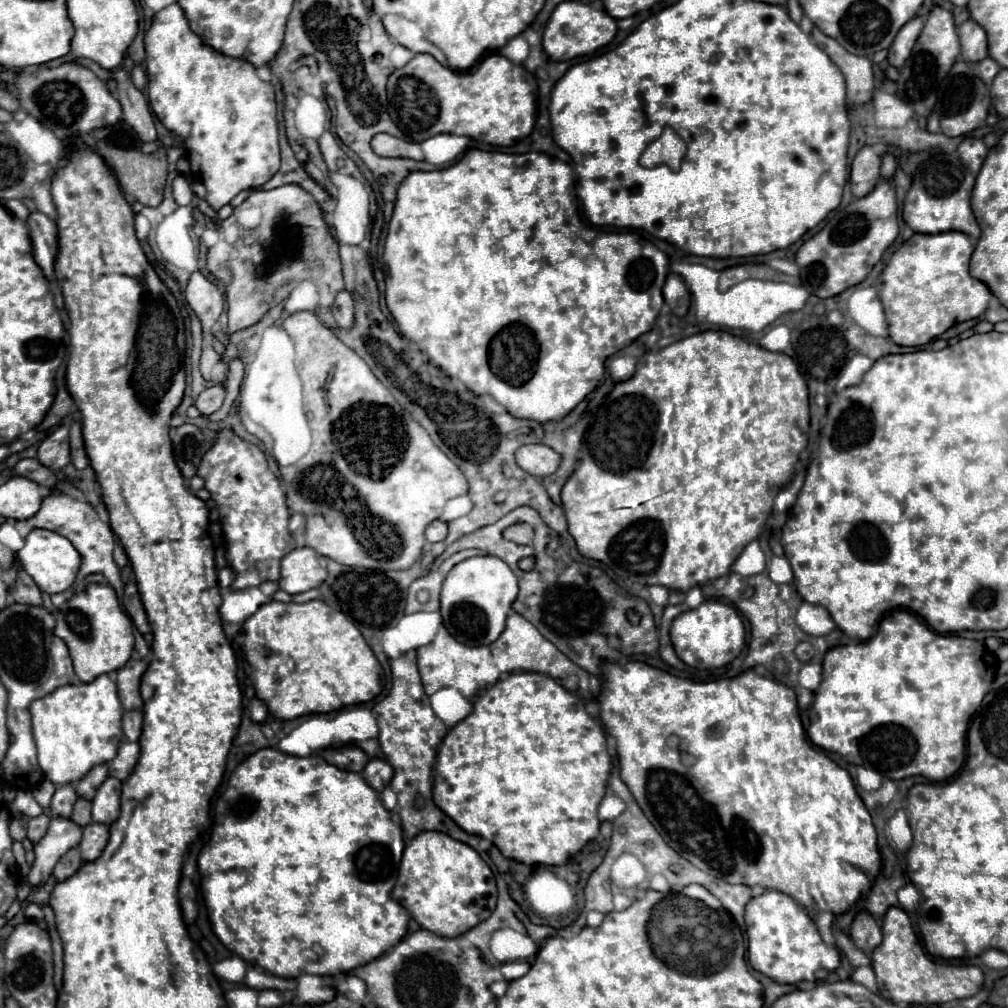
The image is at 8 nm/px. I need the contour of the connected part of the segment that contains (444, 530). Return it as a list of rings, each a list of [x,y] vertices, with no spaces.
[[[434,520],[434,522],[426,528],[426,540],[428,540],[428,542],[440,542],[440,540],[446,538],[446,534],[448,534],[448,526],[446,526],[444,522],[440,522],[440,520]]]

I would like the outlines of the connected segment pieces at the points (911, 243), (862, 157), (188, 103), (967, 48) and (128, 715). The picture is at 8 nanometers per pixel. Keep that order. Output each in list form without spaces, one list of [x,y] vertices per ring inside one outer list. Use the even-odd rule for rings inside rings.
[[[962,232],[914,234],[890,258],[880,274],[880,300],[884,304],[890,338],[900,346],[922,346],[950,326],[974,320],[986,312],[990,288],[968,274],[972,256],[970,238]]]
[[[864,146],[852,162],[850,172],[852,194],[856,198],[866,196],[868,192],[872,192],[872,188],[876,188],[878,180],[880,180],[880,156],[876,156],[870,146]]]
[[[172,4],[154,16],[152,26],[145,34],[144,44],[149,105],[158,120],[182,140],[186,158],[192,164],[192,174],[208,190],[206,202],[214,210],[220,210],[240,190],[252,190],[266,184],[280,170],[274,86],[270,82],[262,82],[252,64],[228,58],[202,44],[200,38],[190,30],[188,20],[178,4]]]
[[[966,20],[962,26],[958,26],[958,36],[964,62],[976,64],[976,60],[984,60],[988,56],[986,32],[974,20]]]
[[[138,710],[124,712],[122,714],[122,730],[130,742],[136,742],[140,738],[140,730],[142,730],[142,712],[138,712]]]

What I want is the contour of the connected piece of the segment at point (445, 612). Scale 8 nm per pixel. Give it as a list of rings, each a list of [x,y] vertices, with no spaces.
[[[474,556],[456,564],[444,584],[440,594],[440,614],[448,632],[466,646],[488,646],[498,640],[504,632],[506,618],[512,610],[512,602],[518,596],[518,578],[496,556]]]

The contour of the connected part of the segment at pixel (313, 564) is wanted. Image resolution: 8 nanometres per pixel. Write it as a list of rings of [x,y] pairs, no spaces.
[[[304,546],[304,548],[294,548],[290,554],[286,554],[282,558],[282,566],[280,566],[280,588],[288,594],[300,594],[312,588],[318,588],[328,572],[326,568],[320,564],[318,554]]]

